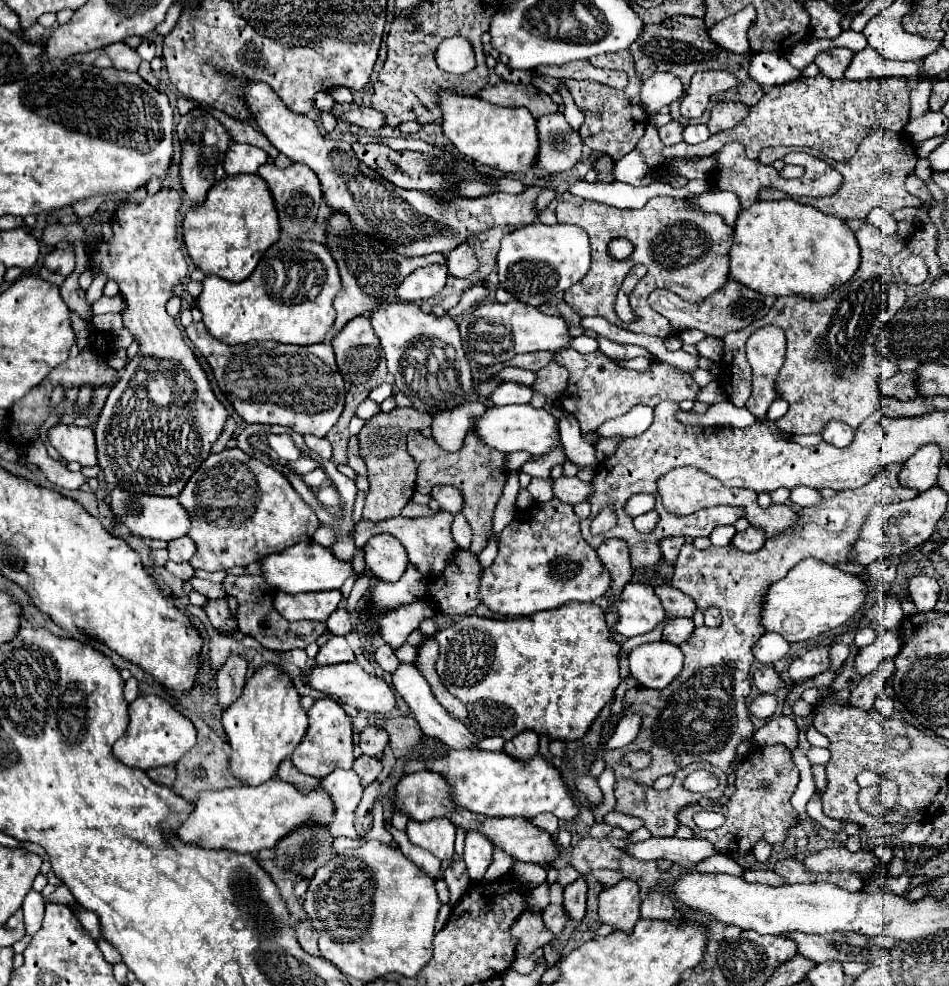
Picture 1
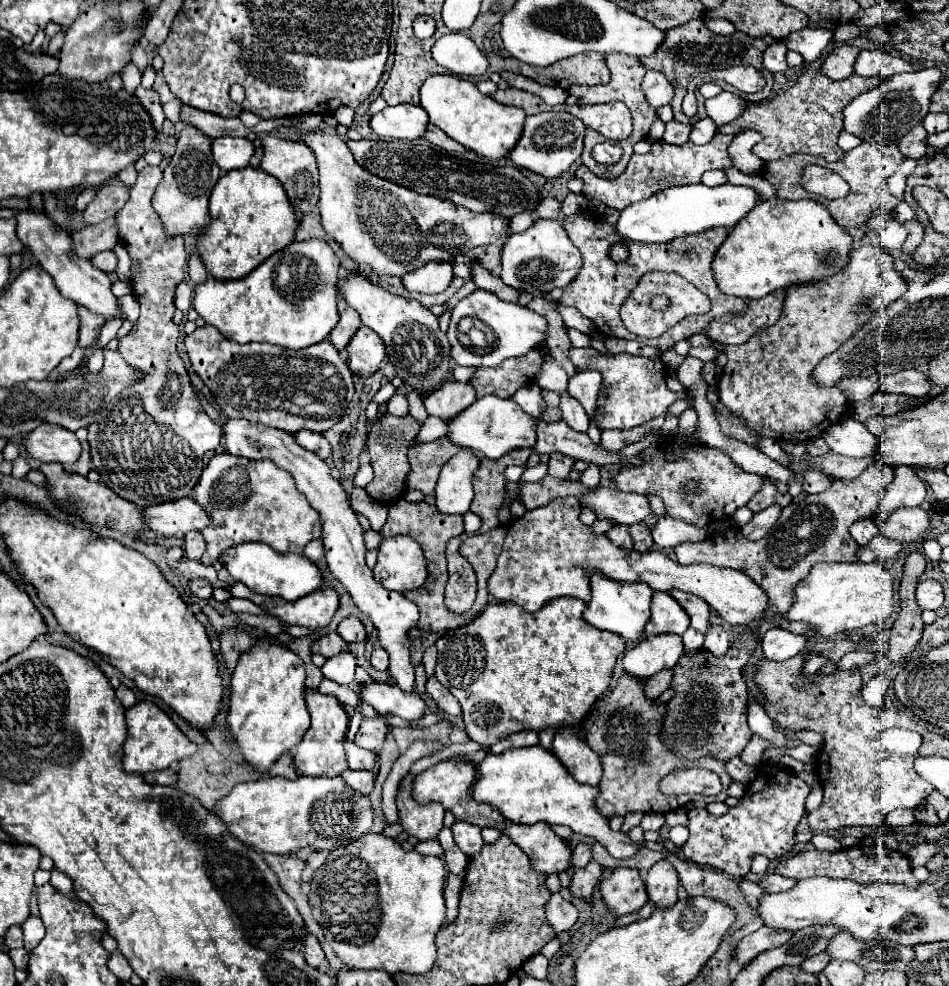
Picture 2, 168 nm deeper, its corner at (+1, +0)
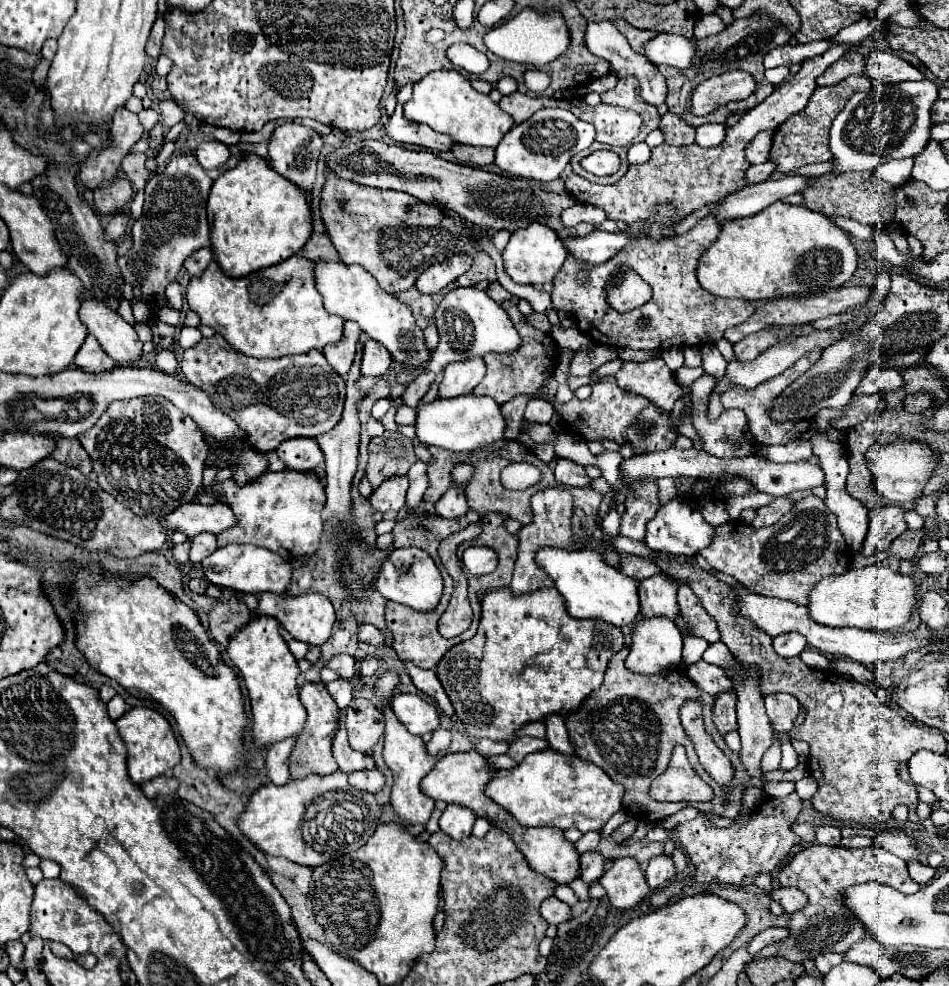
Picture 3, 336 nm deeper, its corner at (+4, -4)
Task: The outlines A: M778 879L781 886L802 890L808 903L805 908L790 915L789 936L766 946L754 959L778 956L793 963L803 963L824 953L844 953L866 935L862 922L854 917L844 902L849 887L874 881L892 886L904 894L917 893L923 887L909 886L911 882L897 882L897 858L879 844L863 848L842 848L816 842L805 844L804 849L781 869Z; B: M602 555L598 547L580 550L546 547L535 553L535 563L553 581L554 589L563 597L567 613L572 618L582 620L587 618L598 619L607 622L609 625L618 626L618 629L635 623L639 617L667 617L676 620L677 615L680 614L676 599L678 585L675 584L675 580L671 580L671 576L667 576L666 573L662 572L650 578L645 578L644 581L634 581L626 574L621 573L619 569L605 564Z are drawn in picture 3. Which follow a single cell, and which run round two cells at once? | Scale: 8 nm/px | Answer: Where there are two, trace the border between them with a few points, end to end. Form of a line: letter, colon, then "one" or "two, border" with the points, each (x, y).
A: one
B: two, border (638, 581), (636, 591), (639, 601), (639, 616)

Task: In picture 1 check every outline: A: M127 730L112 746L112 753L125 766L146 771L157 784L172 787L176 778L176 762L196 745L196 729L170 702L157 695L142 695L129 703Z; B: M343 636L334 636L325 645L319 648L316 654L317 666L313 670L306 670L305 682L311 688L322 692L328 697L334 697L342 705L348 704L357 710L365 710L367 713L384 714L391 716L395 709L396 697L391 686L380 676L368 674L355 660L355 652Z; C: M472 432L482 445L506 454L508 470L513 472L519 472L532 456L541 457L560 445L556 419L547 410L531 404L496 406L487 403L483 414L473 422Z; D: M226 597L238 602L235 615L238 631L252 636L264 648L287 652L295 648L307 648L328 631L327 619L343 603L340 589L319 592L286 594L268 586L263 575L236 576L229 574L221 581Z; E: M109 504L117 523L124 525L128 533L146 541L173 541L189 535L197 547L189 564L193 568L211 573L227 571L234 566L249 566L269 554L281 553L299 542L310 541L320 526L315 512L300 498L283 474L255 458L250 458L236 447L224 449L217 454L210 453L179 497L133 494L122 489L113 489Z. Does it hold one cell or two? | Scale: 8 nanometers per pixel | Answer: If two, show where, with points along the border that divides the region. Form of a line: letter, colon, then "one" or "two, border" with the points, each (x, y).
A: two, border (174, 765), (150, 767), (145, 770)
B: two, border (353, 662), (335, 664), (318, 665)
C: two, border (506, 454), (525, 450), (532, 455)
D: two, border (276, 591), (272, 598), (272, 606), (286, 619), (290, 621), (315, 620), (325, 623)
E: two, border (177, 497), (176, 499), (191, 518), (191, 527), (187, 532), (188, 534)

